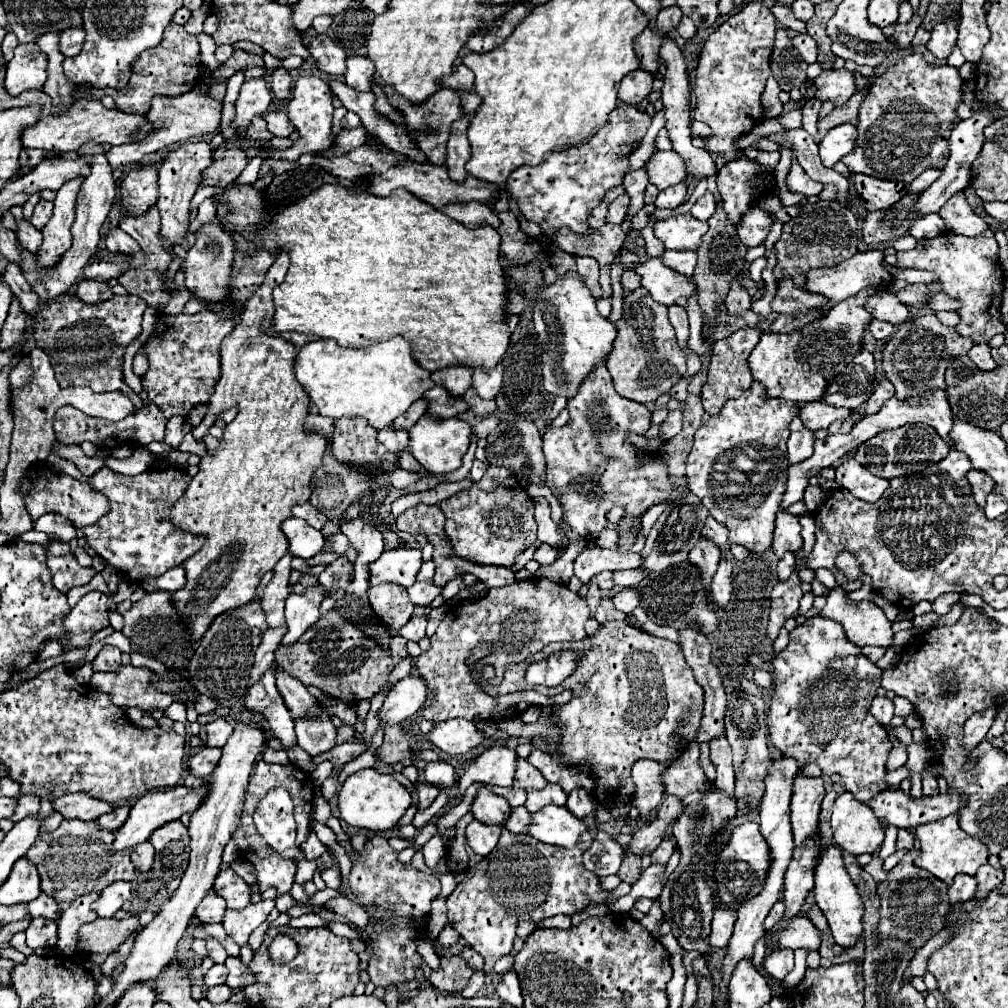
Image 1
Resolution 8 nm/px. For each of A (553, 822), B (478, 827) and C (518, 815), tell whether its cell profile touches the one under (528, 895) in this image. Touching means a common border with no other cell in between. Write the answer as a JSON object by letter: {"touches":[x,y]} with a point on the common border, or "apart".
{"A":{"touches":[555,845]},"B":{"touches":[496,844]},"C":{"touches":[514,833]}}

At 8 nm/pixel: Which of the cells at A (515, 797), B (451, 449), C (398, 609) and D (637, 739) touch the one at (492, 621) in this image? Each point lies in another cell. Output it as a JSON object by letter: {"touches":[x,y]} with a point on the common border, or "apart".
{"A":"apart","B":"apart","C":"apart","D":{"touches":[531,690]}}

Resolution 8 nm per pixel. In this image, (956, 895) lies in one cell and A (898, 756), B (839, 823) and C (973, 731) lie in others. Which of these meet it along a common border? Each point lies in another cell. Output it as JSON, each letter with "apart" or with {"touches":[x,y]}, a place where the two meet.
{"A":"apart","B":"apart","C":"apart"}

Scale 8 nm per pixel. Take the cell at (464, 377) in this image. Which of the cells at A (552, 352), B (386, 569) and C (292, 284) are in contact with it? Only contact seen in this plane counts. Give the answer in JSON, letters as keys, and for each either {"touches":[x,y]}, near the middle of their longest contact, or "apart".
{"A":"apart","B":"apart","C":{"touches":[453,364]}}

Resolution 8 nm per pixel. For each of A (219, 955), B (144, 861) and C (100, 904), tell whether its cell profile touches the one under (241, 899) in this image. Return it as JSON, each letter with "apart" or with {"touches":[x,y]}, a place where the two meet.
{"A":"apart","B":"apart","C":"apart"}

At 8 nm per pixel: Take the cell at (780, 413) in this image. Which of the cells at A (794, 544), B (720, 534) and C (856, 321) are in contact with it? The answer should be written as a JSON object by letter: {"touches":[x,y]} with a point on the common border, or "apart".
{"A":{"touches":[774,528]},"B":{"touches":[721,523]},"C":{"touches":[771,395]}}

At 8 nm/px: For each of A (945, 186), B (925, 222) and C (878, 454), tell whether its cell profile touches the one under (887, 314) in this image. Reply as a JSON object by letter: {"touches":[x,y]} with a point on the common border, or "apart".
{"A":"apart","B":"apart","C":"apart"}

